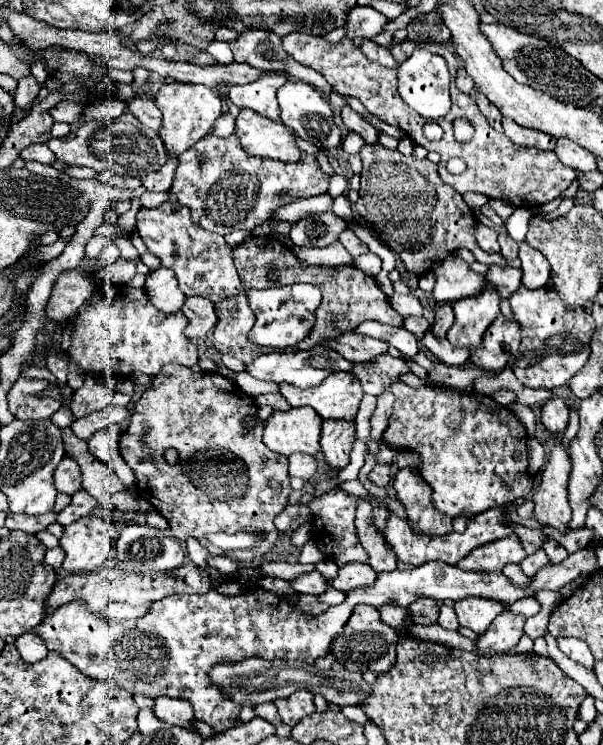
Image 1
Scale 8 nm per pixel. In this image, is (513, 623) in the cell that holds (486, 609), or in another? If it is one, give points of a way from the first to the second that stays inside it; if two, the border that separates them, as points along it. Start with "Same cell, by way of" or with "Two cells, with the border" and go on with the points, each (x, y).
Two cells, with the border (479, 635), (485, 634), (494, 618), (505, 609)

